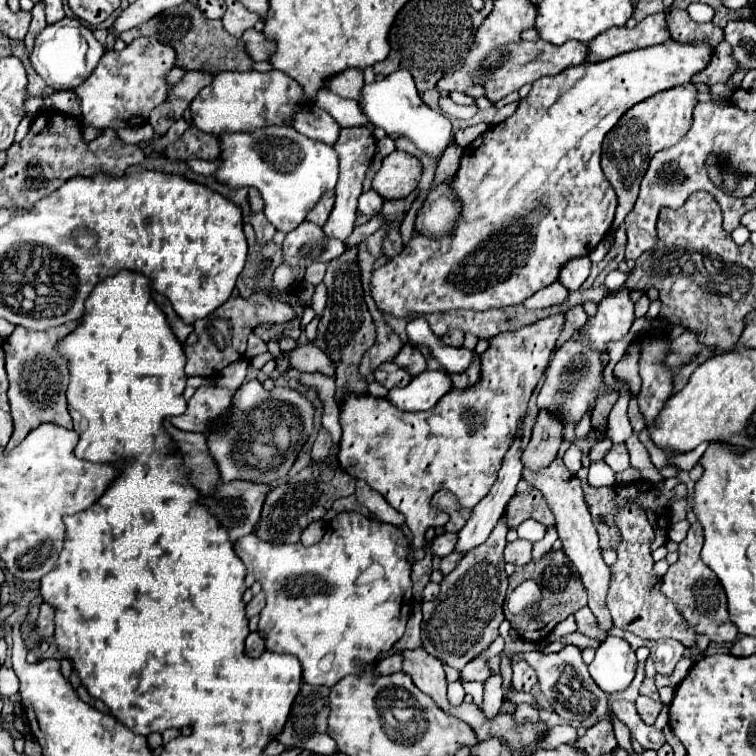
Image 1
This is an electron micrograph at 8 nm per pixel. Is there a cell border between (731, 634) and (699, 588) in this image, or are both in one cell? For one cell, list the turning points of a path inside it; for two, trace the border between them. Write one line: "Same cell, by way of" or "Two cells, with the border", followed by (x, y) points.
Same cell, by way of (716, 633)

